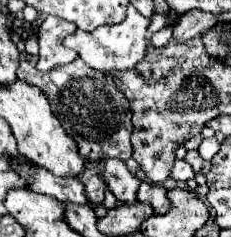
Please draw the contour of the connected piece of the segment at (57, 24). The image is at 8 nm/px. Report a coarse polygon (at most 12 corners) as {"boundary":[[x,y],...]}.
{"boundary":[[47,16],[39,28],[41,72],[69,64],[75,50],[63,46],[77,26]]}

